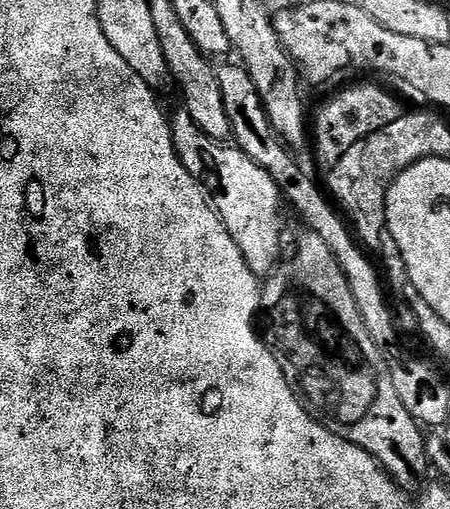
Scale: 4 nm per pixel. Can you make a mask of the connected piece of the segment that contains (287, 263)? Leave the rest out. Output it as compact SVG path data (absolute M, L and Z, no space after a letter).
M310 229L295 238L295 247L286 251L285 257L266 275L259 296L261 326L267 329L265 341L273 352L285 380L299 395L299 401L309 407L309 413L316 422L335 431L341 438L360 446L369 452L380 466L404 488L411 488L418 474L429 470L427 461L427 438L420 423L401 404L397 388L393 388L393 379L382 349L374 343L373 336L365 326L361 308L350 291L349 281L338 263L337 256L325 244L321 236Z

